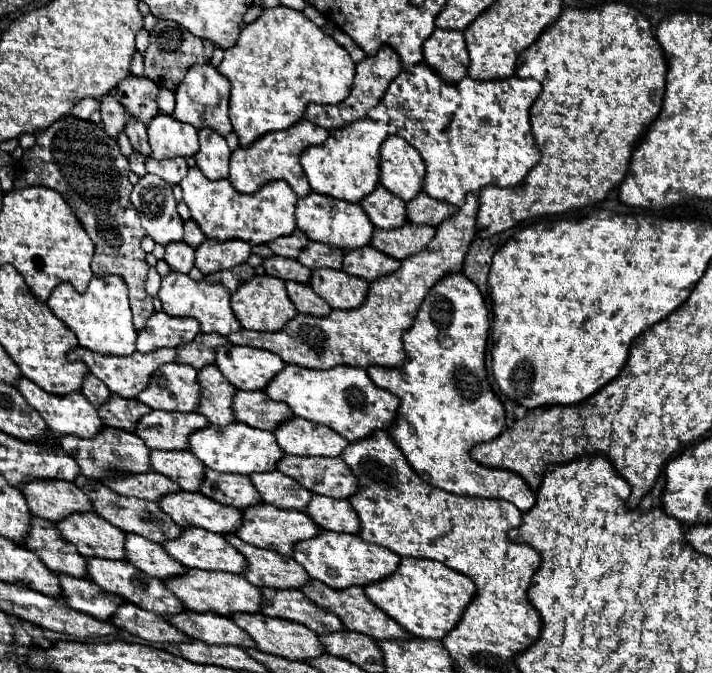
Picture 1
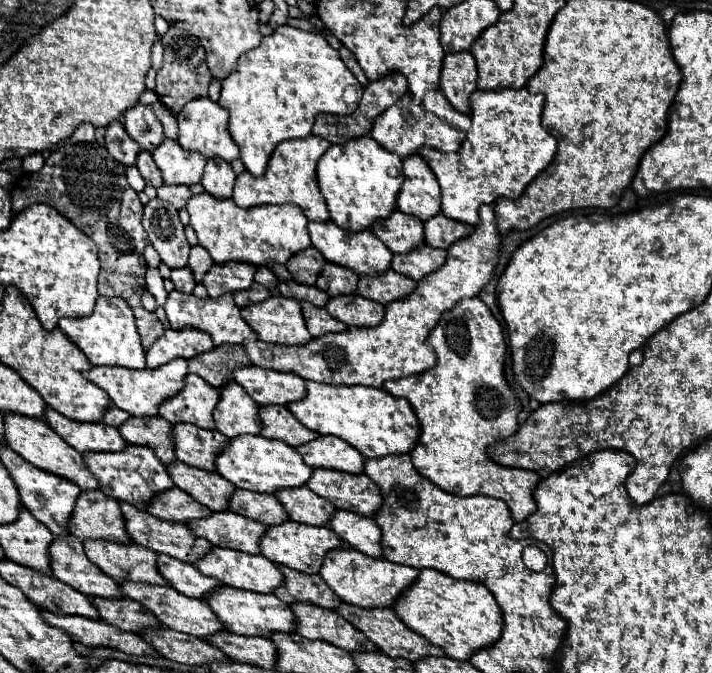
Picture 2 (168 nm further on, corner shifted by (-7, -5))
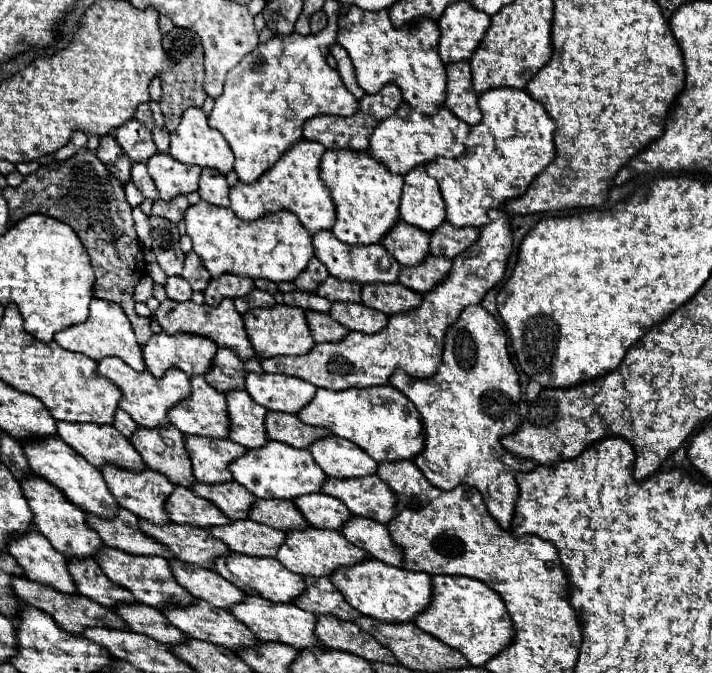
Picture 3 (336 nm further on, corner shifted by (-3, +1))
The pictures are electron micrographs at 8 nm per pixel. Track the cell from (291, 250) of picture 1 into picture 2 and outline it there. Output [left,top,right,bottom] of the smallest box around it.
[287,247,325,285]

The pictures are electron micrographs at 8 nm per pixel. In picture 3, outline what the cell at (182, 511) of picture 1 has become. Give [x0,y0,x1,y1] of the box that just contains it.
[207,519,283,557]

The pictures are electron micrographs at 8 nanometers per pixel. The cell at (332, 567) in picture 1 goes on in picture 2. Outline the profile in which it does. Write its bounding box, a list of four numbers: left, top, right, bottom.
[319,547,419,609]

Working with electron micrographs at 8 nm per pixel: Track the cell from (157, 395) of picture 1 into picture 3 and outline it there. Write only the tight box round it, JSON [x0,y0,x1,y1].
[167,375,227,437]

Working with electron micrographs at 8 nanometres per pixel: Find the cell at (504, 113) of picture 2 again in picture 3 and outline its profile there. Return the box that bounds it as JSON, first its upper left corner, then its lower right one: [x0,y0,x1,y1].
[417,87,555,227]

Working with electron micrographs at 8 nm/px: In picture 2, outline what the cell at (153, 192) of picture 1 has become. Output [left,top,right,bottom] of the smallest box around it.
[143,199,189,269]

